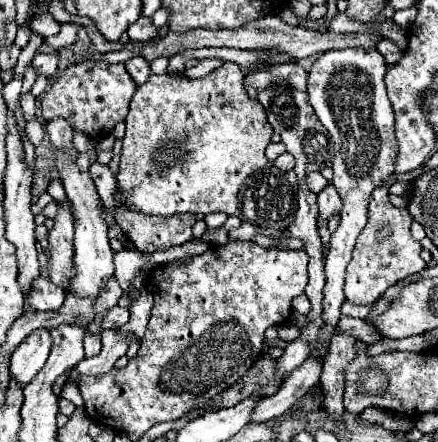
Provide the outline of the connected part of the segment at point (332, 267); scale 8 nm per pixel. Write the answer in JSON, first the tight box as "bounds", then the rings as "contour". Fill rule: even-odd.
{"bounds":[249,49,397,423],"contour":[[[341,49],[341,51],[325,51],[313,63],[309,71],[309,87],[307,93],[311,97],[311,105],[319,117],[319,121],[329,131],[329,137],[335,143],[335,157],[333,157],[333,185],[343,199],[341,211],[341,225],[331,235],[331,247],[325,257],[325,287],[323,287],[323,325],[321,335],[313,341],[315,351],[301,363],[281,385],[281,389],[271,395],[263,397],[257,407],[251,411],[249,423],[265,423],[273,417],[283,415],[299,397],[311,391],[321,377],[321,357],[335,335],[335,327],[341,317],[341,303],[345,301],[343,295],[343,279],[345,269],[351,259],[351,251],[359,233],[367,223],[367,203],[371,191],[381,183],[383,177],[393,173],[393,163],[397,155],[397,139],[393,133],[393,109],[385,91],[383,83],[385,75],[385,59],[377,49]]]}

